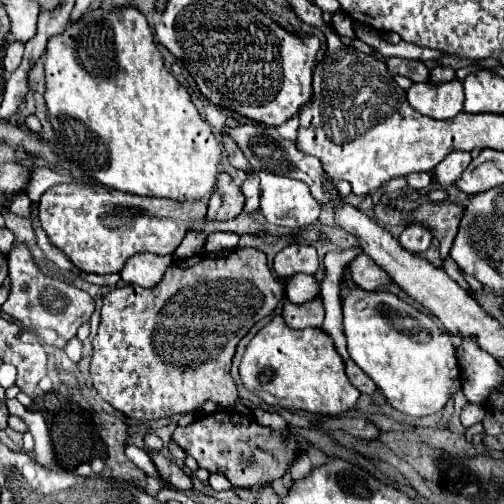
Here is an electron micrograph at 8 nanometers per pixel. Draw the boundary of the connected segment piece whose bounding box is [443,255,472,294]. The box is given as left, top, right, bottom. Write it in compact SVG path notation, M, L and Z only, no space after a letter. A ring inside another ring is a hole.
M449 255L443 262L443 269L454 281L456 281L463 289L465 289L469 294L471 294L471 292L469 292L472 291L470 285L462 276L458 265Z

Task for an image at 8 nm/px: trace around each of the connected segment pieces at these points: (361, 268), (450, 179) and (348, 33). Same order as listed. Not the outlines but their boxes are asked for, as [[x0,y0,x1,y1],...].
[[349,254,390,290],[432,152,470,188],[332,10,356,40]]

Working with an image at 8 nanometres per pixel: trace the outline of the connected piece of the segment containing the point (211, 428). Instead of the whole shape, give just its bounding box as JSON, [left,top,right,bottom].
[172,412,300,488]

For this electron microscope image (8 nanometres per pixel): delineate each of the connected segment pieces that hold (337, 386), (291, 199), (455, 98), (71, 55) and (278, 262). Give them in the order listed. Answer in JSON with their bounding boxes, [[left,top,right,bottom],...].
[[240,314,360,414],[260,172,320,228],[406,80,464,120],[44,6,222,200],[274,244,318,278]]

